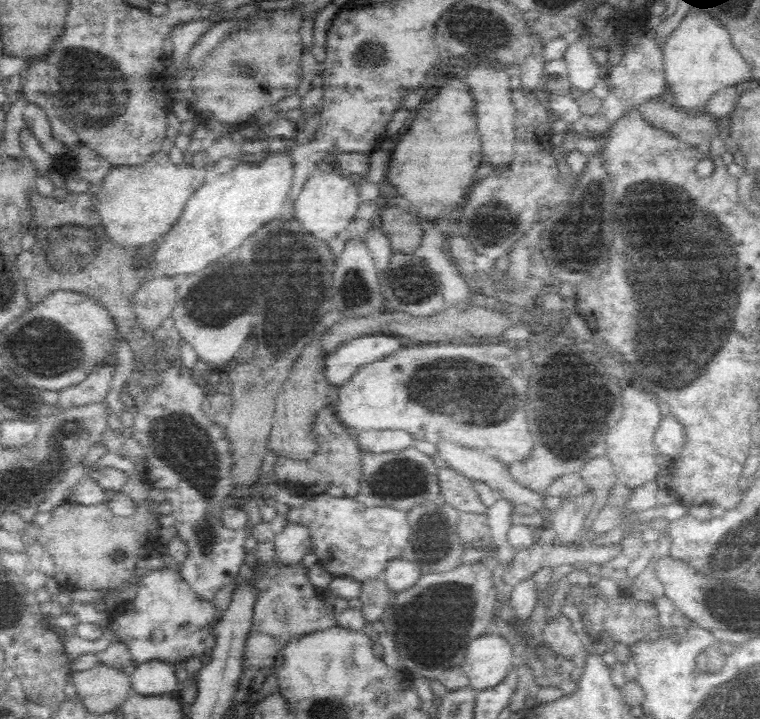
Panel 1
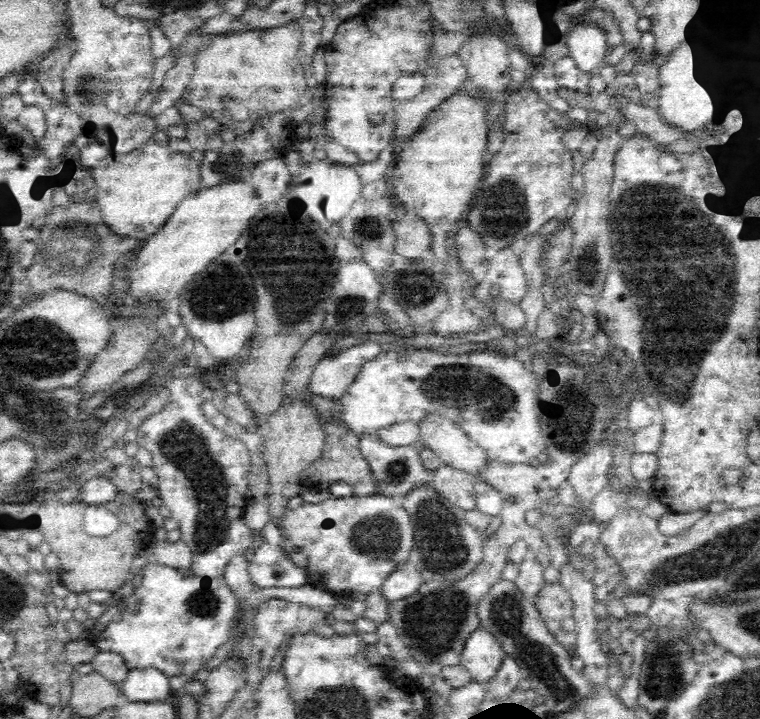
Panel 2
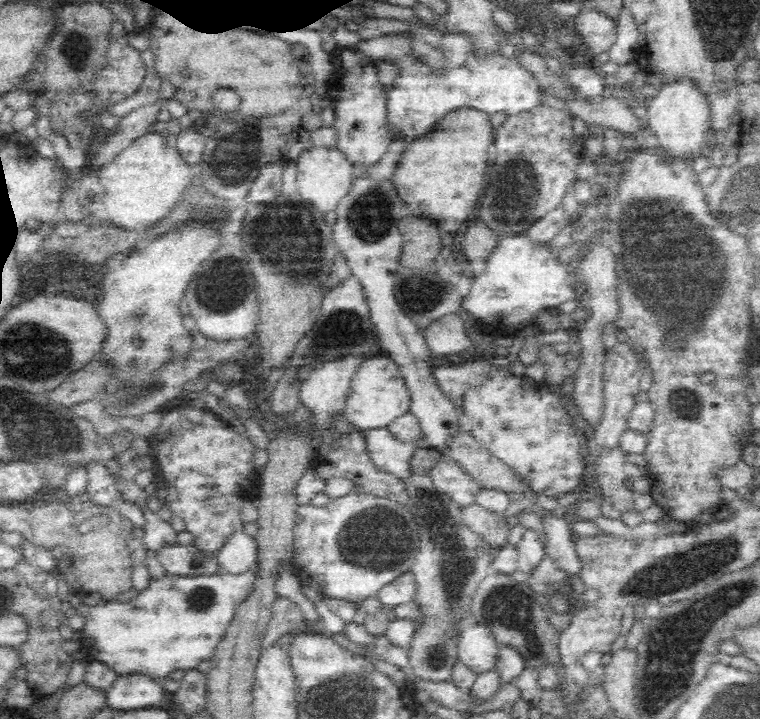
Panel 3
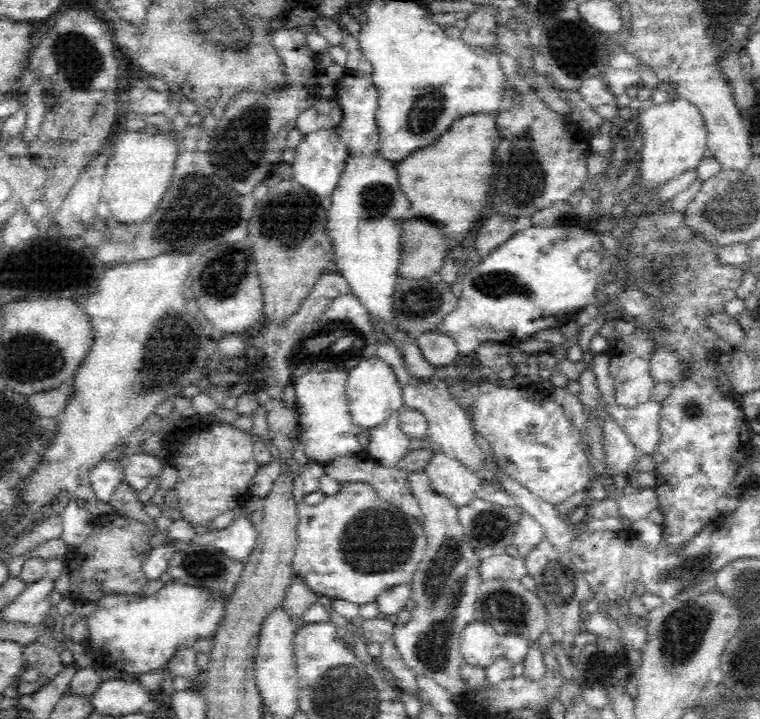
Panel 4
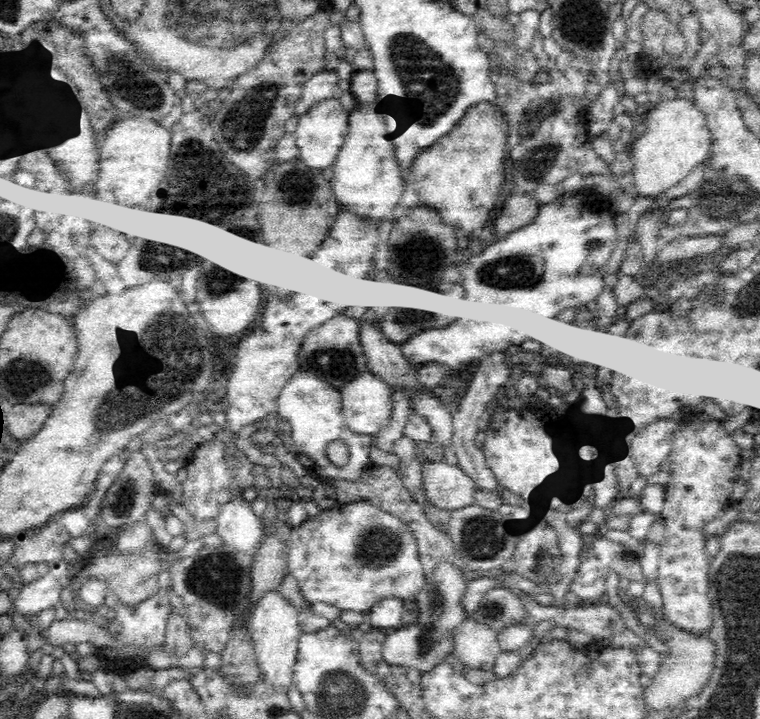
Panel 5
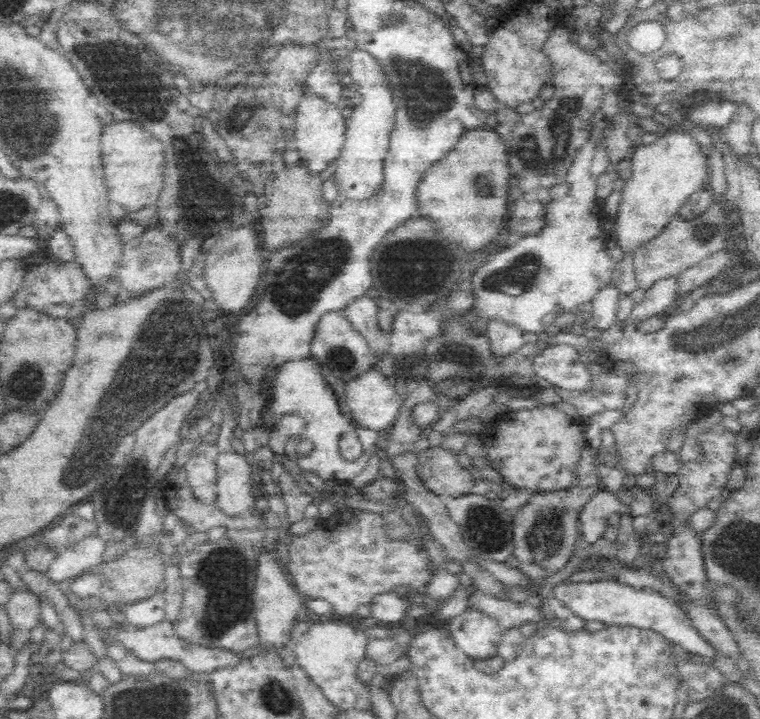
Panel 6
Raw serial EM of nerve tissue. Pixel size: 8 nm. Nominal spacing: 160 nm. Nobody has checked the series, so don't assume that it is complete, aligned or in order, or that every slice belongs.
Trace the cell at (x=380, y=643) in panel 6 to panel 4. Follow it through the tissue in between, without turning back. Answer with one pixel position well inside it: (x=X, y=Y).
(x=445, y=587)

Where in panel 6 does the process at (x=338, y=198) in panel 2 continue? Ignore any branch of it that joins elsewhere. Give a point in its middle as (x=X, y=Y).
(x=320, y=132)

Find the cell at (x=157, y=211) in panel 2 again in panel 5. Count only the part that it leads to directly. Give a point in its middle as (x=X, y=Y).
(x=135, y=153)

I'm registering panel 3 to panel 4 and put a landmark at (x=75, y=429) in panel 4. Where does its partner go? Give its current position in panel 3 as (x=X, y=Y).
(x=75, y=429)

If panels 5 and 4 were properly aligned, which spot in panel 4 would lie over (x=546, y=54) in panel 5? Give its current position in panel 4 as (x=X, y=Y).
(x=541, y=71)

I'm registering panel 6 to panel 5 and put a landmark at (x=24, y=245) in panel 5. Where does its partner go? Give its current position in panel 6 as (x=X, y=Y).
(x=27, y=235)

